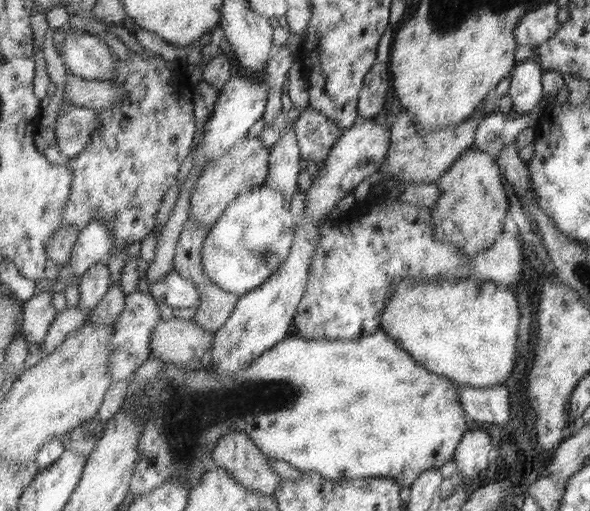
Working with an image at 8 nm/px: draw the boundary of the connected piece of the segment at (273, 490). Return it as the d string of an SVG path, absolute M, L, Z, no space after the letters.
M235 429L223 436L213 453L215 465L229 470L243 486L251 488L255 494L276 495L283 479L273 471L267 458L243 429Z

